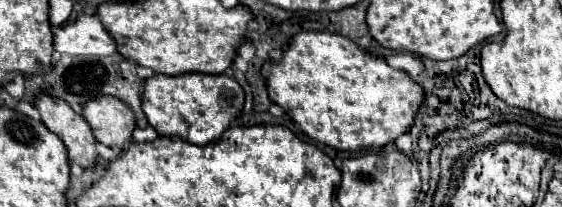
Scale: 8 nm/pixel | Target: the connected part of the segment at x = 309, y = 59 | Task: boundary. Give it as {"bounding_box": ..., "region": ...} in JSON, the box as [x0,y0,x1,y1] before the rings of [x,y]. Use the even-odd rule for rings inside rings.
{"bounding_box":[261,31,423,151],"region":[[[303,31],[293,35],[289,47],[283,51],[281,61],[267,61],[261,67],[261,75],[265,77],[269,99],[277,103],[291,119],[295,119],[299,129],[309,139],[341,151],[383,149],[399,135],[409,131],[415,113],[423,103],[423,87],[417,85],[405,71],[389,67],[383,57],[371,55],[347,37],[323,31]]]}

